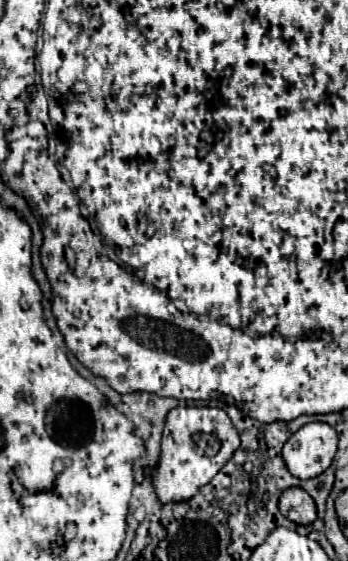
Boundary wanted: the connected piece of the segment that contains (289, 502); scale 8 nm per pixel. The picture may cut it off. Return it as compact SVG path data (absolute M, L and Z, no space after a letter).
M287 488L279 498L279 510L295 524L311 524L317 519L315 502L303 488Z

